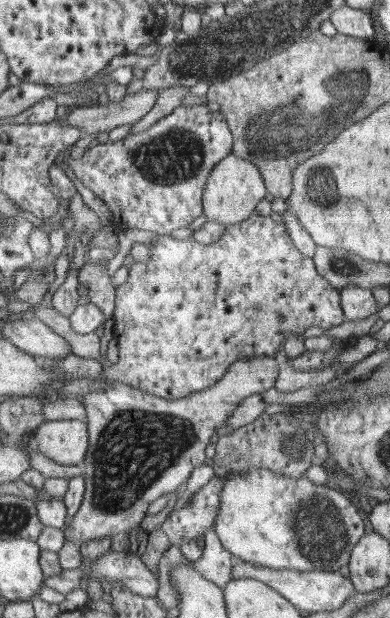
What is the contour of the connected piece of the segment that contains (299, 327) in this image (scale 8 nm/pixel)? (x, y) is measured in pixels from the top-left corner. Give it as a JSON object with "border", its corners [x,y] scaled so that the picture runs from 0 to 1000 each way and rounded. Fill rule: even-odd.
{"border":[[[651,345],[641,354],[610,362],[587,362],[574,380],[556,392],[528,395],[503,392],[495,387],[462,388],[441,383],[441,380],[410,380],[403,392],[390,398],[390,417],[374,424],[331,422],[331,451],[297,471],[297,500],[295,500],[295,528],[292,545],[303,549],[308,561],[308,584],[290,589],[277,599],[267,599],[256,615],[241,612],[200,612],[174,618],[159,629],[146,633],[136,646],[205,646],[251,633],[272,633],[277,623],[287,620],[328,620],[338,626],[354,628],[367,636],[385,636],[403,642],[431,647],[462,647],[485,642],[500,634],[518,634],[526,629],[559,621],[587,604],[590,594],[610,583],[646,581],[646,578],[685,581],[708,578],[718,571],[718,561],[728,558],[728,552],[751,550],[762,544],[772,544],[795,529],[818,529],[831,536],[872,529],[887,523],[890,510],[879,500],[877,471],[862,469],[849,455],[836,453],[813,435],[813,426],[805,417],[782,416],[774,405],[759,396],[749,379],[733,361],[718,361],[695,350],[672,350]]]}

